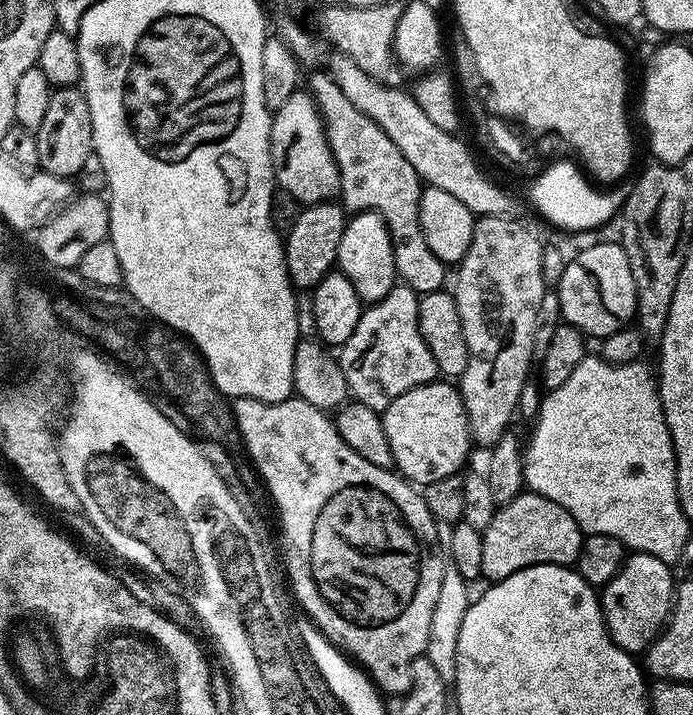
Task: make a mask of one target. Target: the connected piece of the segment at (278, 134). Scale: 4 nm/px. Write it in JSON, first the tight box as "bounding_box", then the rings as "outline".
{"bounding_box":[270,90,340,206],"outline":[[[297,90],[294,94],[290,94],[290,98],[281,108],[275,109],[270,130],[270,150],[272,151],[272,175],[275,187],[279,191],[293,196],[301,206],[327,204],[337,199],[340,191],[338,166],[334,162],[334,154],[324,133],[324,123],[320,120],[320,112],[316,108],[315,100],[312,99],[311,91]]]}

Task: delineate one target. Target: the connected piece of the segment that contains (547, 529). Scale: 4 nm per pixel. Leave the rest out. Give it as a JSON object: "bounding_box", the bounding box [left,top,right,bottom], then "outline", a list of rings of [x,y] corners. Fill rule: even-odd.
{"bounding_box":[482,490,584,582],"outline":[[[525,490],[509,504],[499,505],[493,520],[482,531],[482,577],[495,582],[535,564],[575,565],[584,537],[578,522],[574,522],[572,515],[562,510],[558,502],[550,502],[550,498],[542,494]]]}

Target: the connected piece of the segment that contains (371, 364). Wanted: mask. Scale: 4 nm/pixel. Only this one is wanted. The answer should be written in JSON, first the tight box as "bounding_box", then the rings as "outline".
{"bounding_box":[338,282,437,413],"outline":[[[400,282],[376,304],[367,305],[360,313],[358,326],[354,326],[354,334],[346,341],[338,352],[342,366],[342,374],[346,376],[351,399],[358,404],[370,406],[370,410],[384,413],[394,402],[394,398],[402,398],[406,390],[414,390],[423,384],[431,384],[437,379],[434,354],[430,354],[430,346],[422,338],[422,330],[418,330],[418,302],[420,296],[407,284]]]}

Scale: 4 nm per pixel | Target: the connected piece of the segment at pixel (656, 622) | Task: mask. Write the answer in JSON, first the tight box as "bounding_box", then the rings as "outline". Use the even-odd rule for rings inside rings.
{"bounding_box":[599,552,674,653],"outline":[[[632,552],[625,559],[624,564],[618,570],[618,574],[614,574],[614,578],[610,578],[610,582],[603,585],[599,597],[600,609],[604,611],[604,625],[608,627],[612,641],[624,652],[643,653],[663,629],[671,613],[674,599],[673,569],[666,562],[662,562],[662,558],[654,558],[654,554]]]}

